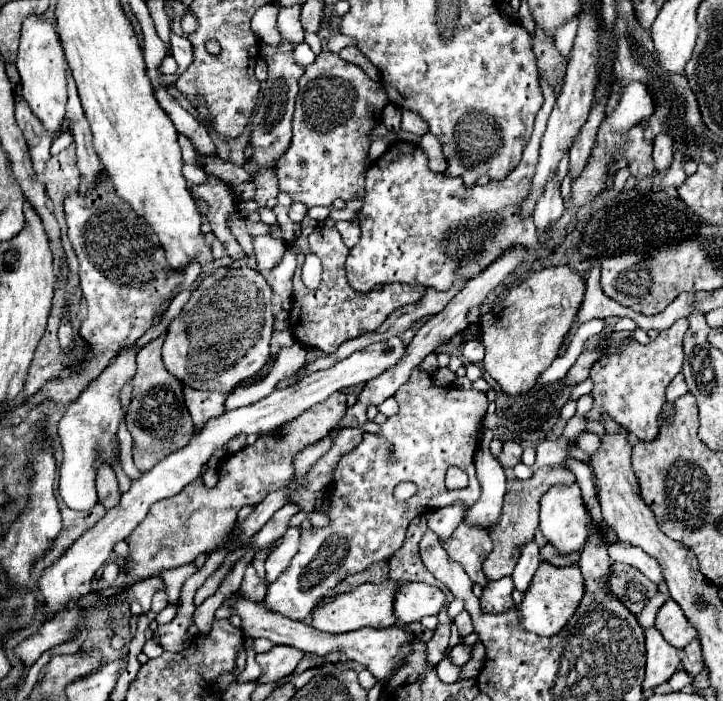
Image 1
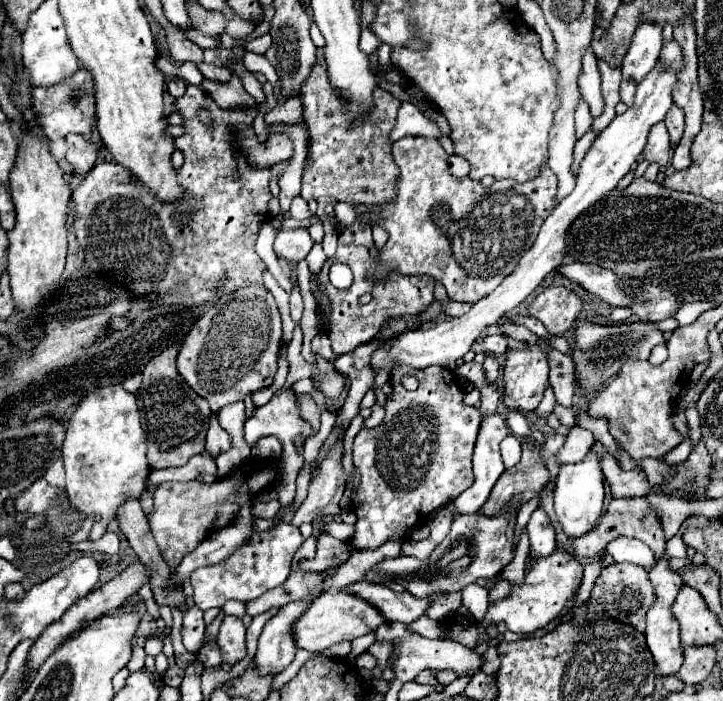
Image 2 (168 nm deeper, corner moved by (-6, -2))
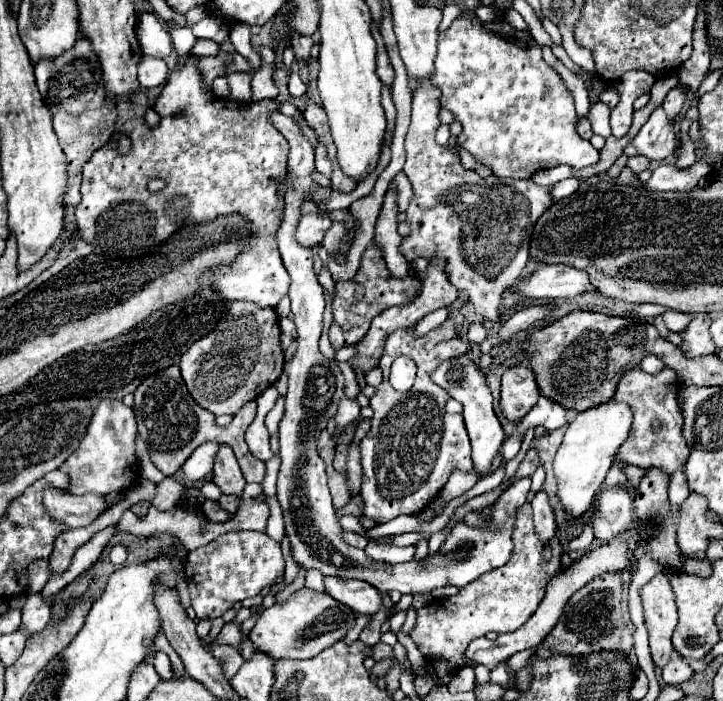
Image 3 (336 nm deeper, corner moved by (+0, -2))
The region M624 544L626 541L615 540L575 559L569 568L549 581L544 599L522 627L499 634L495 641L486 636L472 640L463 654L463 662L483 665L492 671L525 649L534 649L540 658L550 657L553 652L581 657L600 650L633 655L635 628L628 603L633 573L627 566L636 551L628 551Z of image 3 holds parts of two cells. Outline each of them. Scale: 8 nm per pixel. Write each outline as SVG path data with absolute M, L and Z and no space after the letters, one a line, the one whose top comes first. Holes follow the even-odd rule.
M615 540L610 544L602 544L598 549L592 550L588 554L574 560L572 565L555 575L554 578L549 581L546 587L546 593L544 599L538 605L537 610L529 617L529 619L519 627L518 630L499 634L495 641L489 641L486 636L474 639L469 643L466 648L465 654L463 654L463 662L465 664L471 662L475 665L483 665L490 669L496 669L502 663L506 663L514 653L524 651L525 649L535 649L542 641L547 637L548 633L552 631L553 627L558 623L564 607L568 602L568 599L582 588L583 585L589 583L594 578L609 572L621 571L621 569L627 568L629 560L633 556L636 556L636 551L628 551L626 549L626 541Z
M628 568L609 572L592 579L578 589L564 607L558 623L547 637L535 648L534 653L540 658L547 658L553 652L573 657L588 655L593 651L619 651L626 656L633 655L633 633L629 615L628 594L633 573Z

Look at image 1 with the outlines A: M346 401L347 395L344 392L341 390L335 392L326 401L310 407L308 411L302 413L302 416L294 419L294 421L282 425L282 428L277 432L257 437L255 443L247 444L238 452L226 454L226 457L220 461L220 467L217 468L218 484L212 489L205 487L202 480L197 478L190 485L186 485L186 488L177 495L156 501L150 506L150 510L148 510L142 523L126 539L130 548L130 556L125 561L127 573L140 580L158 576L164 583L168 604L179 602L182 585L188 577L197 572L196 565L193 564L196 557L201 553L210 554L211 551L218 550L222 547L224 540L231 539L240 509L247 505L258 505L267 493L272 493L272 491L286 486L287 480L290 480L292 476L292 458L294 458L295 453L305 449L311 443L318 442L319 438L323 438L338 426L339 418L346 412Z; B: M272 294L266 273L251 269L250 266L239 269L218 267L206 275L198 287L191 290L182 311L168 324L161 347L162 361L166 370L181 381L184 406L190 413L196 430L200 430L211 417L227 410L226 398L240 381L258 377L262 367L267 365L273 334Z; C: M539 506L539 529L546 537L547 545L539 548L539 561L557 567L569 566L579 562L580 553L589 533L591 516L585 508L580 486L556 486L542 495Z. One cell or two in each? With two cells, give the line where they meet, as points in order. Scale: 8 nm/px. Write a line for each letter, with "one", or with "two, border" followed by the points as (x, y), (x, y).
A: two, border (192, 564), (186, 563), (174, 568), (165, 568), (157, 575)
B: two, border (181, 383), (184, 382), (198, 389), (229, 392)
C: two, border (548, 544), (560, 555), (564, 556), (571, 555), (582, 548)

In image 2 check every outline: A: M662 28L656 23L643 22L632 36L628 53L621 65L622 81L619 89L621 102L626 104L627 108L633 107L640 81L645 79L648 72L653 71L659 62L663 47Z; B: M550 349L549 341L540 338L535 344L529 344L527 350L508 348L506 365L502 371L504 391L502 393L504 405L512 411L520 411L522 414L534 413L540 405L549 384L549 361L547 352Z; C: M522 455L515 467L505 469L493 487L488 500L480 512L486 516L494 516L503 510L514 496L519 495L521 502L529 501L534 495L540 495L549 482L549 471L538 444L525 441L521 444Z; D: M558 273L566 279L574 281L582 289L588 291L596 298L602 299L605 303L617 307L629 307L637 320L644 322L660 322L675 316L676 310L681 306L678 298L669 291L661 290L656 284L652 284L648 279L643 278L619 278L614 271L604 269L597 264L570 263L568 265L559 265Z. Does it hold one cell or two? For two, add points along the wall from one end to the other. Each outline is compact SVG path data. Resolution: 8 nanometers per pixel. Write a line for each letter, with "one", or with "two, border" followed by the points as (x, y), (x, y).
A: one
B: one
C: one
D: one

